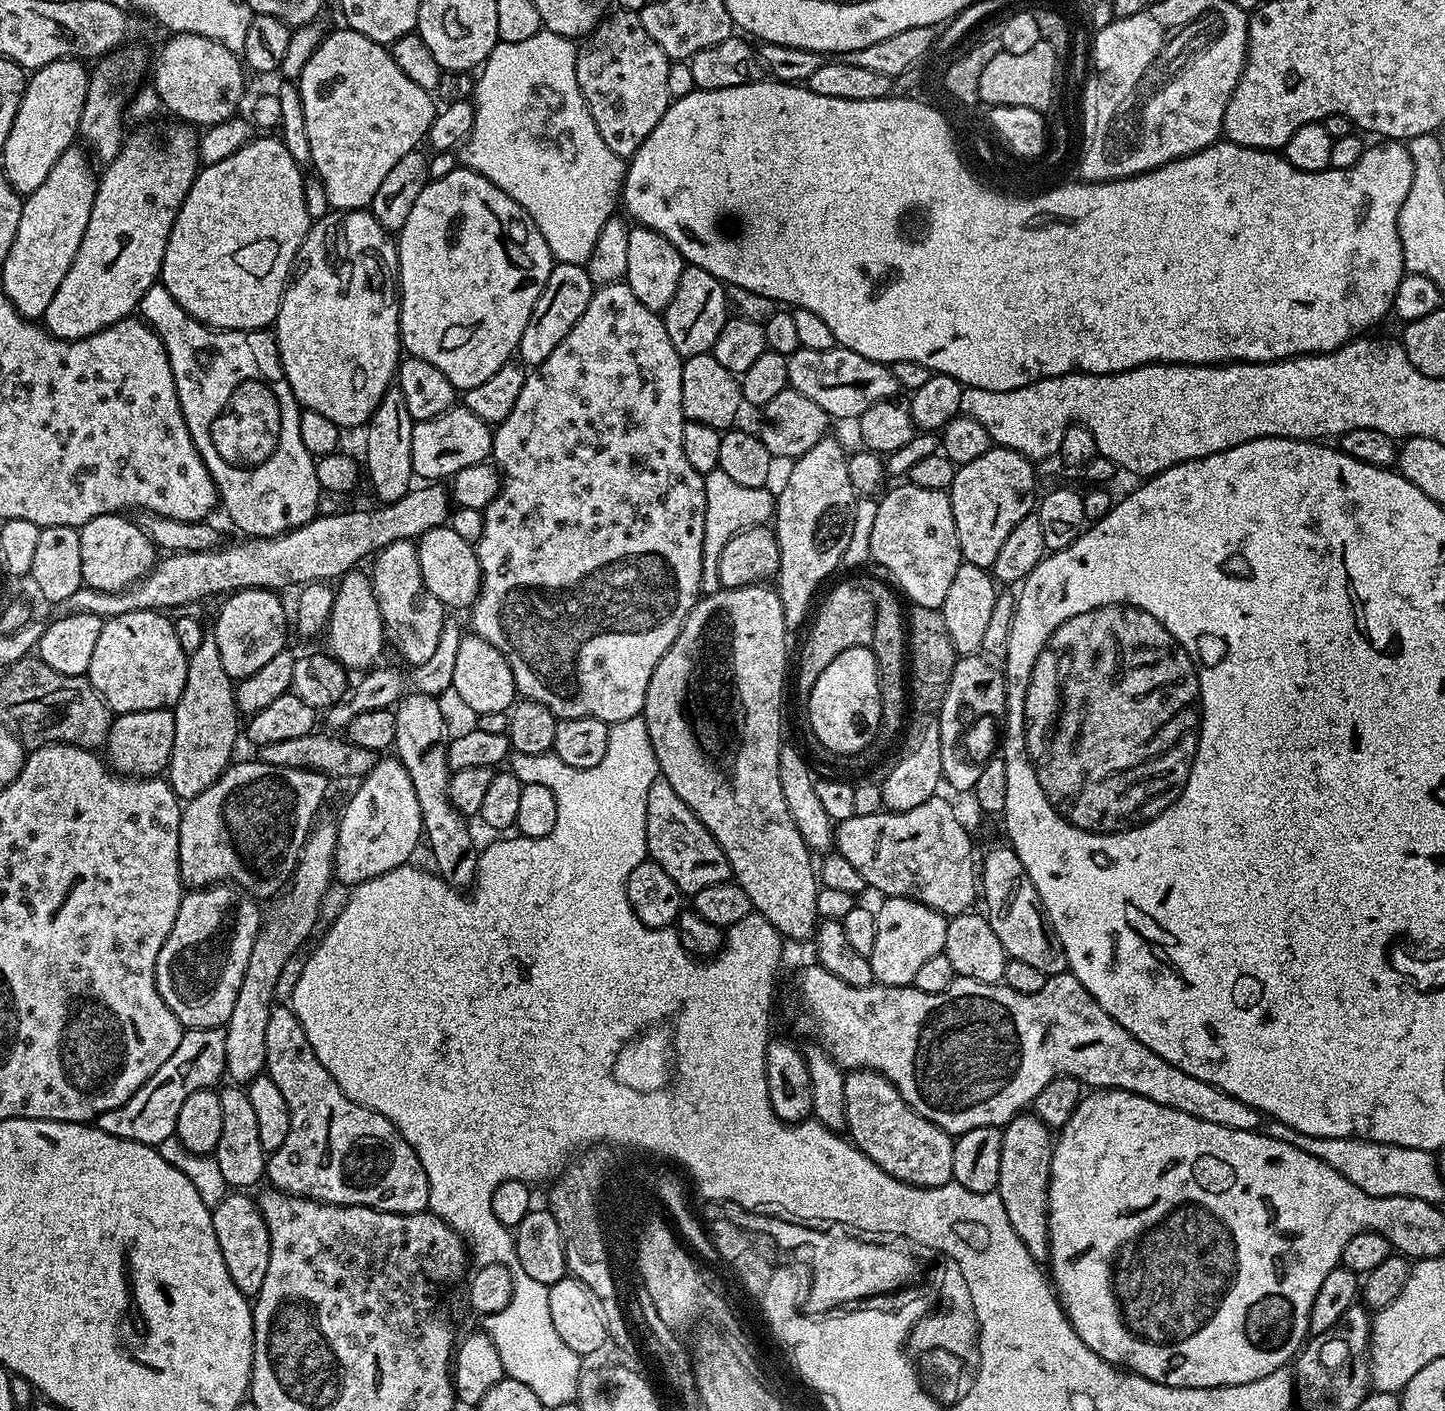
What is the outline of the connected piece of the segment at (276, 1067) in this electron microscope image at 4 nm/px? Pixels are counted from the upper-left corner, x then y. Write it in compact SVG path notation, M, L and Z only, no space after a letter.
M273 1007L270 1022L266 1026L266 1054L268 1055L266 1074L278 1085L278 1090L282 1090L282 1098L286 1098L286 1106L290 1110L290 1134L286 1134L286 1142L282 1142L282 1146L278 1146L278 1150L271 1153L266 1160L266 1180L271 1187L279 1188L281 1192L289 1192L291 1196L307 1196L309 1200L319 1200L321 1204L366 1206L398 1214L414 1214L427 1209L428 1179L426 1170L422 1170L422 1162L418 1162L418 1154L414 1154L410 1142L406 1142L406 1138L402 1138L402 1134L395 1124L391 1124L382 1114L364 1108L358 1102L351 1100L338 1086L338 1082L334 1082L334 1078L330 1078L326 1066L322 1066L322 1062L318 1062L318 1054L314 1054L314 1046L310 1046L310 1038L306 1038L306 1030L302 1030L302 1022L298 1022L291 1007Z

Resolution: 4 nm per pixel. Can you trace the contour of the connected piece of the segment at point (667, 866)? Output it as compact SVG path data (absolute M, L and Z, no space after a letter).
M657 778L653 782L650 794L646 798L646 842L650 859L658 866L662 866L662 870L666 870L670 878L674 878L681 893L691 894L698 890L706 890L706 886L726 884L733 879L730 862L722 846L718 846L714 834L710 834L710 830L695 816L690 806L686 806L686 802L682 802L682 798L674 794L674 786L670 786L670 782L666 782L663 778Z

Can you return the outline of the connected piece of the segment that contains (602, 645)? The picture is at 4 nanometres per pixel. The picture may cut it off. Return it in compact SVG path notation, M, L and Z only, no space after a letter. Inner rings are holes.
M617 282L614 284L602 284L599 285L593 291L590 298L590 306L586 306L586 311L582 314L582 318L578 318L578 322L574 322L574 330L570 330L570 334L566 334L566 338L562 338L562 342L558 342L557 348L555 348L550 354L550 358L546 358L546 362L535 365L525 375L524 385L522 386L522 394L518 394L518 402L514 402L514 410L510 410L510 415L503 420L502 423L495 425L492 434L492 451L494 453L495 463L498 465L500 475L502 477L500 482L500 489L498 494L489 502L487 508L483 509L484 525L482 526L482 538L476 541L474 547L476 550L476 557L478 558L478 566L480 567L480 592L476 595L476 600L472 603L470 609L470 615L472 615L472 628L471 631L475 635L480 636L486 642L490 642L490 646L494 646L494 650L501 652L506 658L506 662L510 662L510 670L516 676L516 690L517 693L525 700L533 700L534 702L542 702L548 707L552 713L560 720L569 720L570 718L598 718L602 723L609 726L622 722L626 718L634 718L641 715L644 710L644 699L646 698L646 690L650 686L650 678L654 674L654 670L658 666L658 662L662 662L662 658L666 654L666 650L670 650L670 646L674 642L674 638L678 638L678 634L682 630L682 626L686 622L686 618L690 614L690 610L696 605L696 601L701 599L702 593L700 591L700 579L702 578L702 542L703 542L703 518L704 507L706 506L706 490L704 489L704 477L698 471L694 470L694 466L690 466L690 462L686 462L686 454L682 451L682 430L686 423L684 418L684 411L682 410L682 366L684 360L681 359L678 350L674 348L672 342L670 342L670 335L667 334L666 326L662 319L661 313L652 312L646 306L642 306L642 302L638 302L638 298L634 298L634 290L630 290L630 286L626 282ZM588 486L626 486L626 490L618 490L614 494L620 494L620 492L630 492L634 496L638 496L636 500L640 500L640 496L650 496L654 494L662 494L662 500L666 502L664 504L664 514L662 514L662 526L658 526L658 532L654 530L654 546L652 544L646 544L646 546L632 546L630 550L626 550L626 556L628 558L600 558L600 544L602 540L612 540L612 542L624 542L626 538L614 538L616 532L622 530L622 526L626 526L628 522L628 512L622 512L622 514L616 514L612 516L612 504L610 500L616 500L614 494L610 494L608 490L598 490L598 496L596 496L596 490L588 494ZM594 500L602 500L600 502L600 516L596 518L594 516Z

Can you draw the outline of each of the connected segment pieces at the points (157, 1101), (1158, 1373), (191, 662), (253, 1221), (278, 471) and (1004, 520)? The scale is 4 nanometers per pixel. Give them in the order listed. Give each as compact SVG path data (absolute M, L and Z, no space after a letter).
M224 1028L187 1029L180 1037L178 1050L154 1070L152 1077L122 1107L97 1116L95 1127L111 1136L121 1136L123 1140L160 1145L164 1139L175 1136L182 1102L198 1090L219 1085L220 1076L222 1080L224 1075Z
M1105 1088L1105 1089L1103 1089L1103 1090L1094 1090L1094 1091L1091 1091L1091 1092L1090 1092L1090 1093L1089 1093L1089 1094L1088 1094L1088 1095L1085 1095L1085 1096L1084 1096L1084 1097L1083 1097L1083 1099L1081 1099L1081 1101L1080 1101L1080 1105L1078 1105L1078 1107L1077 1107L1077 1108L1076 1108L1076 1109L1075 1109L1075 1110L1074 1110L1074 1114L1070 1114L1070 1118L1069 1118L1069 1119L1068 1119L1068 1121L1066 1121L1066 1123L1064 1123L1064 1127L1063 1127L1063 1128L1061 1128L1061 1129L1059 1129L1059 1132L1058 1132L1058 1135L1057 1135L1057 1136L1056 1136L1056 1137L1055 1137L1055 1140L1054 1140L1054 1143L1053 1143L1053 1146L1052 1146L1052 1169L1051 1169L1051 1170L1050 1170L1050 1186L1049 1186L1049 1187L1048 1187L1048 1218L1049 1218L1049 1254L1048 1254L1048 1259L1047 1259L1047 1263L1048 1263L1048 1264L1049 1264L1049 1265L1051 1265L1051 1264L1052 1264L1052 1272L1051 1272L1051 1268L1050 1268L1050 1280L1051 1280L1051 1283L1052 1283L1052 1284L1053 1284L1053 1285L1054 1285L1054 1291L1055 1291L1055 1293L1056 1293L1056 1295L1057 1295L1057 1297L1058 1297L1058 1299L1059 1299L1059 1302L1060 1302L1060 1306L1061 1306L1061 1308L1063 1308L1063 1310L1064 1310L1064 1315L1065 1315L1065 1316L1067 1316L1067 1318L1068 1318L1068 1320L1069 1320L1069 1322L1071 1322L1071 1323L1072 1323L1072 1329L1073 1329L1073 1330L1074 1330L1074 1331L1076 1331L1076 1333L1077 1333L1077 1334L1078 1334L1078 1338L1082 1338L1082 1342L1086 1342L1086 1346L1090 1346L1090 1350L1094 1350L1094 1354L1098 1354L1098 1355L1099 1355L1099 1356L1101 1356L1101 1358L1102 1358L1102 1359L1104 1359L1104 1360L1105 1360L1105 1362L1107 1362L1107 1363L1108 1363L1108 1364L1114 1364L1114 1365L1117 1365L1117 1366L1119 1366L1119 1367L1120 1367L1120 1368L1121 1368L1121 1369L1124 1369L1124 1370L1127 1370L1127 1371L1130 1371L1130 1372L1135 1372L1135 1373L1136 1373L1136 1375L1138 1375L1138 1376L1144 1376L1144 1377L1145 1377L1145 1378L1147 1378L1147 1380L1153 1380L1153 1381L1154 1381L1154 1382L1158 1382L1158 1383L1159 1383L1159 1384L1165 1384L1165 1385L1166 1385L1166 1386L1170 1386L1170 1387L1171 1387L1171 1388L1221 1388L1221 1387L1222 1387L1222 1386L1238 1386L1238 1385L1239 1385L1239 1384L1245 1384L1245 1383L1246 1383L1246 1382L1254 1382L1254 1381L1255 1381L1255 1380L1257 1380L1257 1379L1258 1379L1258 1378L1266 1378L1266 1374L1274 1374L1274 1370L1278 1370L1278 1369L1279 1369L1279 1368L1283 1368L1283 1367L1285 1367L1285 1365L1287 1365L1287 1364L1288 1364L1288 1363L1289 1363L1289 1361L1291 1361L1291 1360L1292 1360L1292 1359L1293 1359L1293 1357L1295 1357L1295 1356L1296 1356L1296 1355L1297 1355L1297 1353L1299 1353L1299 1351L1300 1351L1300 1349L1301 1349L1301 1348L1303 1348L1303 1347L1304 1347L1304 1345L1305 1345L1305 1343L1306 1343L1306 1337L1307 1337L1307 1336L1308 1336L1308 1335L1309 1335L1309 1330L1308 1330L1308 1323L1309 1323L1309 1322L1310 1322L1310 1306L1314 1306L1314 1298L1315 1298L1315 1296L1316 1296L1316 1295L1317 1295L1317 1294L1318 1294L1318 1288L1319 1288L1319 1287L1321 1287L1321 1286L1322 1286L1322 1281L1323 1281L1323 1280L1324 1280L1324 1279L1326 1279L1326 1274L1330 1274L1330 1273L1331 1273L1331 1272L1333 1272L1333 1271L1334 1271L1334 1269L1335 1269L1335 1268L1336 1268L1336 1267L1337 1267L1337 1266L1338 1266L1338 1265L1339 1265L1339 1264L1340 1264L1340 1259L1341 1259L1341 1258L1342 1258L1342 1250L1346 1250L1346 1242L1350 1242L1350 1238L1354 1238L1354 1237L1355 1237L1355 1236L1357 1236L1357 1235L1358 1235L1358 1234L1362 1234L1362 1233L1363 1233L1363 1232L1383 1232L1383 1233L1384 1233L1384 1236L1385 1236L1385 1237L1386 1237L1386 1238L1387 1238L1387 1239L1388 1239L1388 1241L1389 1241L1389 1242L1391 1242L1391 1243L1392 1243L1392 1247L1393 1247L1393 1249L1396 1249L1396 1248L1397 1248L1397 1246L1398 1246L1398 1238L1400 1238L1400 1236L1402 1236L1402 1234L1406 1234L1406 1226L1408 1226L1408 1223L1410 1223L1410 1197L1402 1197L1402 1196L1400 1196L1400 1197L1372 1197L1372 1196L1371 1196L1371 1195L1370 1195L1370 1194L1366 1194L1366 1192L1365 1192L1365 1190L1358 1190L1358 1186L1354 1186L1354 1182L1350 1182L1350 1181L1348 1181L1348 1180L1347 1180L1347 1178L1342 1178L1342 1177L1341 1177L1341 1176L1337 1176L1337 1175L1336 1175L1336 1171L1335 1171L1335 1170L1333 1170L1333 1168L1332 1168L1332 1167L1330 1167L1330 1166L1326 1166L1326 1162L1322 1162L1322 1161L1321 1161L1321 1160L1319 1160L1319 1159L1318 1159L1318 1158L1314 1158L1314 1154L1306 1154L1306 1153L1305 1153L1305 1152L1304 1152L1304 1151L1303 1151L1303 1150L1298 1150L1298 1149L1296 1149L1296 1147L1294 1147L1294 1146L1289 1146L1289 1144L1288 1144L1288 1143L1287 1143L1287 1142L1278 1142L1278 1138L1270 1138L1270 1137L1269 1137L1269 1136L1265 1136L1265 1135L1264 1135L1264 1133L1263 1133L1263 1131L1260 1131L1260 1130L1257 1130L1257 1131L1255 1131L1255 1132L1250 1132L1250 1133L1248 1133L1248 1132L1247 1132L1247 1131L1246 1131L1246 1130L1230 1130L1230 1129L1229 1129L1229 1128L1227 1128L1227 1127L1226 1127L1226 1126L1218 1126L1218 1127L1217 1127L1217 1128L1216 1128L1216 1127L1215 1127L1215 1126L1214 1126L1214 1122L1202 1122L1202 1118L1194 1118L1194 1117L1193 1117L1193 1116L1191 1116L1191 1115L1190 1115L1190 1114L1182 1114L1182 1110L1174 1110L1174 1109L1173 1109L1173 1108L1171 1108L1171 1107L1170 1107L1170 1106L1162 1106L1162 1105L1161 1105L1161 1104L1157 1104L1157 1103L1156 1103L1156 1102L1150 1102L1150 1098L1142 1098L1142 1094L1134 1094L1134 1093L1133 1093L1133 1092L1127 1092L1127 1091L1126 1091L1126 1090L1118 1090L1118 1089L1117 1089L1117 1088Z
M205 635L204 641L198 646L198 650L194 650L194 654L188 657L188 669L186 670L186 686L182 690L182 698L178 698L174 709L174 746L172 747L172 753L168 759L168 767L166 769L166 779L171 784L174 791L176 791L177 797L181 801L187 802L193 800L198 794L202 794L202 790L206 790L225 772L228 765L233 763L234 756L232 751L236 748L236 716L238 717L238 709L236 707L236 689L234 687L234 681L231 676L226 674L226 670L222 666L222 654L218 654L218 646L216 645L215 635Z
M236 1190L222 1198L218 1206L212 1209L214 1234L218 1238L218 1250L222 1250L222 1262L234 1278L234 1286L243 1296L255 1298L262 1290L262 1281L266 1279L266 1270L270 1270L270 1234L266 1222L260 1213L259 1203L251 1195Z
M159 282L152 284L150 290L146 290L146 294L140 300L138 316L139 319L143 320L145 324L149 324L160 335L160 341L164 344L164 349L168 355L170 370L174 374L174 386L178 390L178 402L182 406L182 414L186 418L188 433L206 466L206 470L212 475L212 480L216 484L219 503L222 508L224 504L224 512L232 519L233 526L238 531L244 532L240 534L245 537L259 538L261 536L280 536L283 532L288 532L292 528L297 528L306 522L315 520L321 511L320 496L322 497L322 489L316 477L316 460L306 450L306 446L302 446L302 434L298 434L298 422L300 421L302 409L296 403L290 386L284 380L284 372L280 369L280 355L276 349L275 339L264 330L234 332L209 328L207 324L195 320L186 309L180 308L176 299Z
M999 446L986 450L982 458L957 467L947 494L952 503L963 563L991 569L998 558L998 550L1002 550L1002 542L1010 538L1010 530L1014 530L1022 518L1033 515L1038 504L1036 468L1037 465L1021 452Z

